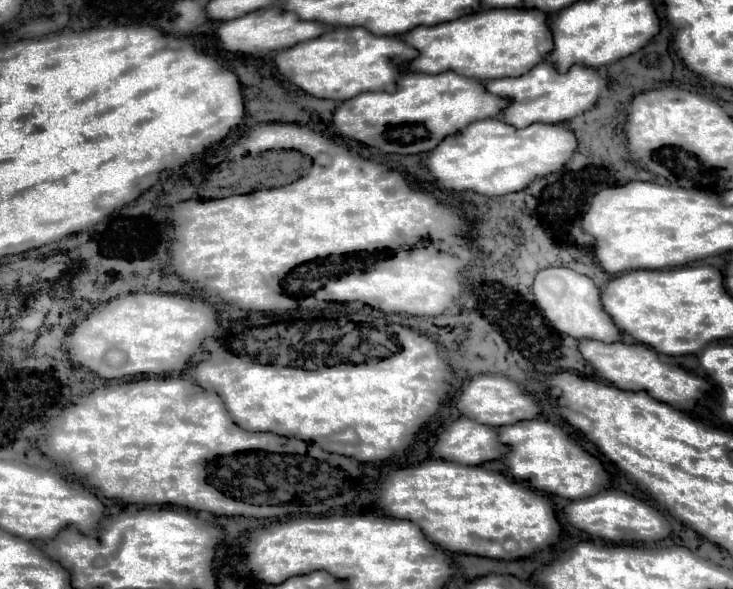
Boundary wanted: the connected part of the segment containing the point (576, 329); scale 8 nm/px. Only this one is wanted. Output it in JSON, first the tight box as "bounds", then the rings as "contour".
{"bounds":[534,268,622,342],"contour":[[[546,268],[538,272],[534,280],[535,305],[542,316],[549,320],[550,326],[556,328],[562,335],[572,336],[576,340],[600,340],[600,342],[616,342],[622,340],[620,330],[612,324],[608,312],[600,304],[598,286],[584,274],[578,274],[570,268]]]}

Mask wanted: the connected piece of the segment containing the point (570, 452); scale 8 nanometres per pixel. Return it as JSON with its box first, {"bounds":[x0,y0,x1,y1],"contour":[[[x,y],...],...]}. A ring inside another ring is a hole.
{"bounds":[498,420,610,500],"contour":[[[524,420],[508,428],[498,428],[498,432],[500,440],[512,446],[512,452],[504,456],[504,464],[516,480],[526,480],[528,486],[544,494],[562,496],[568,500],[578,500],[608,490],[610,474],[604,470],[604,464],[576,444],[562,426],[550,420]]]}

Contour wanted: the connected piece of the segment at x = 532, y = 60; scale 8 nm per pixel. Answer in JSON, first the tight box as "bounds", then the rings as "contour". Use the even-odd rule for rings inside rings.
{"bounds":[404,8,552,80],"contour":[[[490,8],[480,10],[470,16],[462,16],[460,20],[436,24],[432,28],[414,28],[412,32],[404,34],[406,42],[414,46],[420,56],[410,64],[412,72],[424,72],[424,74],[440,74],[440,72],[456,72],[466,78],[476,80],[494,80],[500,76],[522,76],[528,72],[528,68],[534,68],[536,64],[544,62],[548,52],[552,52],[552,32],[548,32],[548,14],[534,10],[534,8]]]}

